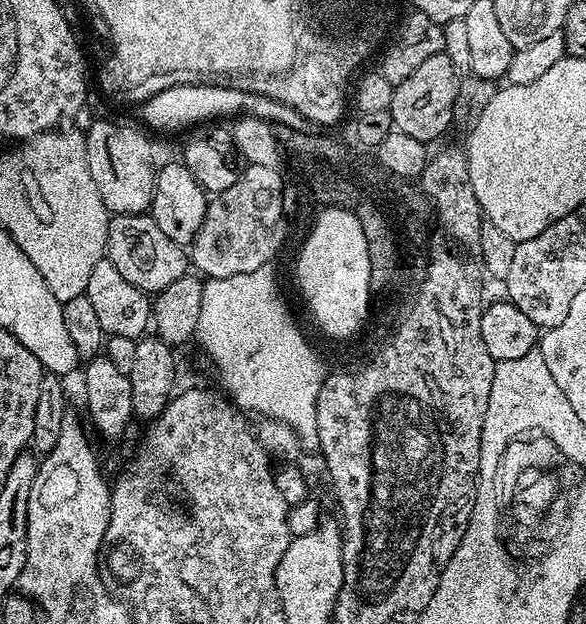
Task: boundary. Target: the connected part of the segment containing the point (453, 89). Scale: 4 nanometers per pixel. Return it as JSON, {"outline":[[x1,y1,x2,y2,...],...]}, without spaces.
{"outline":[[429,56,429,60,424,60,413,71,409,80,401,80,401,84,395,87,390,109,394,129,422,142,434,143,434,138,441,137,453,126,454,100,457,97,459,82,460,78,453,72,449,56]]}

